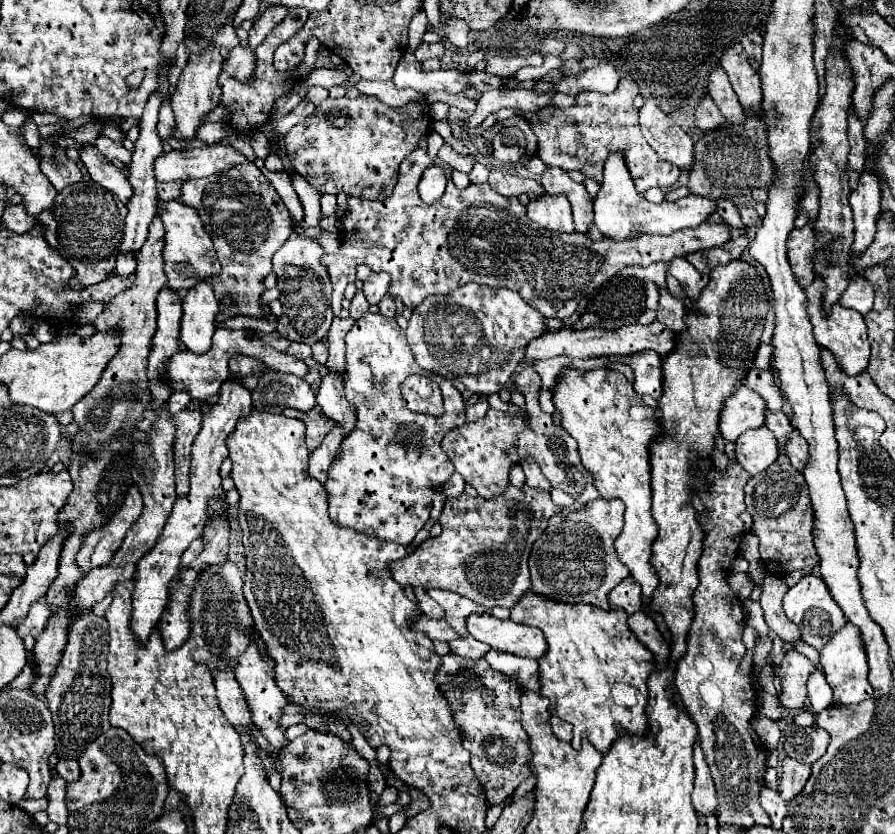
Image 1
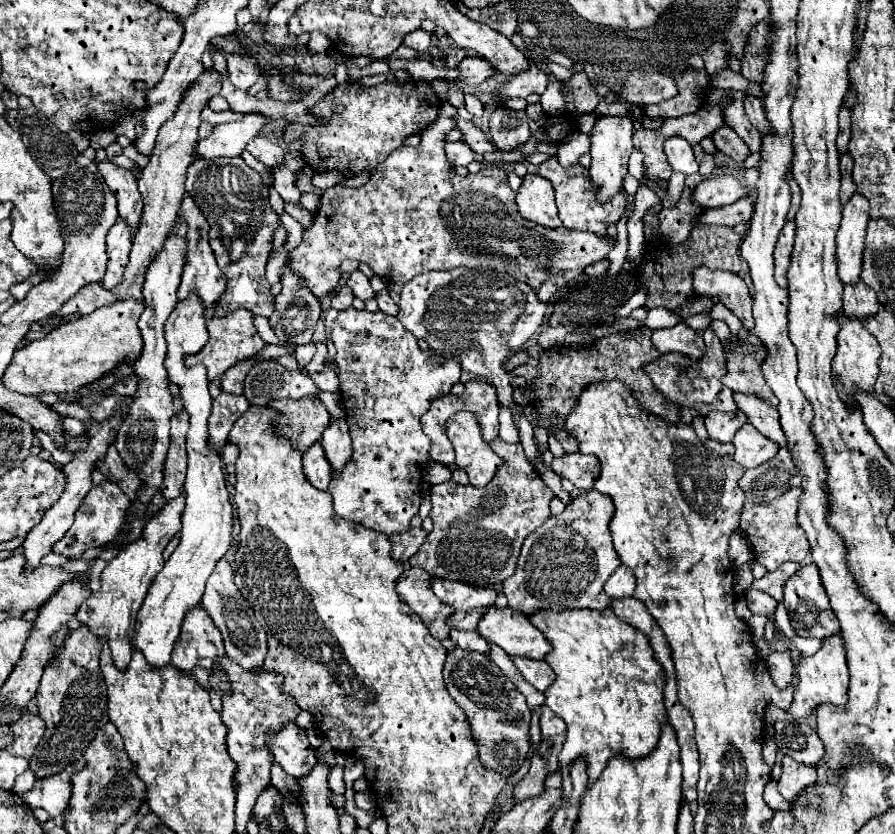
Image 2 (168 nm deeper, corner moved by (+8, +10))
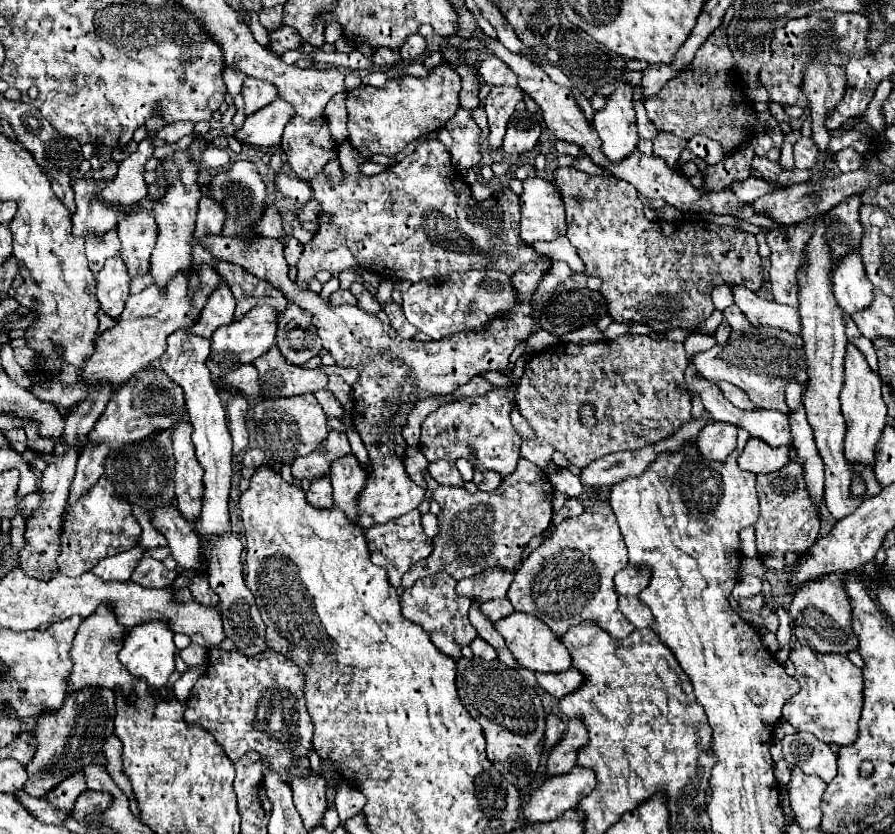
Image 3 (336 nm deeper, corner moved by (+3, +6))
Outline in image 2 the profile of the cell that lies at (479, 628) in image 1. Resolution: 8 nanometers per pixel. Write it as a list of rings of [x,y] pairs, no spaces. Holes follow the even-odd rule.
[[[486,607],[478,623],[478,633],[488,639],[488,643],[502,647],[512,657],[544,659],[552,651],[548,639],[542,637],[526,615],[514,611],[512,607]]]

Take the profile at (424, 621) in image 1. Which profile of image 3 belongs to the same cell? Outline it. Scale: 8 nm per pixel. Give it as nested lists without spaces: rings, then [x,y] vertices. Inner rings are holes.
[[[501,597],[501,599],[491,599],[491,601],[485,601],[481,605],[481,611],[489,615],[491,621],[499,621],[503,617],[507,617],[509,613],[513,613],[513,605],[509,603],[507,597]]]

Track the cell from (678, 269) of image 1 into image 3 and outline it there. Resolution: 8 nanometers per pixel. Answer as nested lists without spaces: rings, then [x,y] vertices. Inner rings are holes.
[[[733,285],[733,293],[735,293],[735,305],[747,315],[751,325],[779,327],[787,329],[793,335],[801,333],[801,317],[797,309],[763,299],[743,285]]]

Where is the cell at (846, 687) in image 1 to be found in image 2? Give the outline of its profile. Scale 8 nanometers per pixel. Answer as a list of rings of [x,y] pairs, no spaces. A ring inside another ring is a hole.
[[[830,635],[830,637],[822,639],[822,647],[816,655],[800,657],[800,661],[798,661],[798,679],[800,679],[800,683],[798,683],[798,689],[794,693],[794,703],[788,709],[788,713],[794,719],[804,719],[820,703],[844,705],[848,701],[850,675],[848,675],[848,665],[846,665],[846,651],[844,651],[840,635]]]

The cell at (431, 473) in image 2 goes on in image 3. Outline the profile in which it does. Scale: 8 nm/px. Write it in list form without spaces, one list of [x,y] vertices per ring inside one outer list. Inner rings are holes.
[[[435,461],[429,463],[427,467],[429,475],[439,483],[439,485],[453,485],[453,487],[463,487],[463,479],[455,467],[455,463],[449,461]]]

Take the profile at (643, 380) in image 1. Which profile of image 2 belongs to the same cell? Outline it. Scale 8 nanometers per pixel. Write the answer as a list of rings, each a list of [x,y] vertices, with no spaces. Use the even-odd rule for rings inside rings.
[[[706,329],[704,331],[704,343],[706,343],[706,353],[702,355],[702,359],[692,361],[686,355],[680,353],[664,353],[660,355],[656,361],[644,363],[642,371],[644,375],[648,375],[654,383],[654,387],[668,399],[674,401],[682,407],[692,407],[696,409],[700,415],[706,415],[710,411],[736,411],[736,403],[732,393],[728,391],[728,387],[722,385],[722,377],[726,373],[726,355],[722,351],[722,343],[718,341],[718,337]]]

